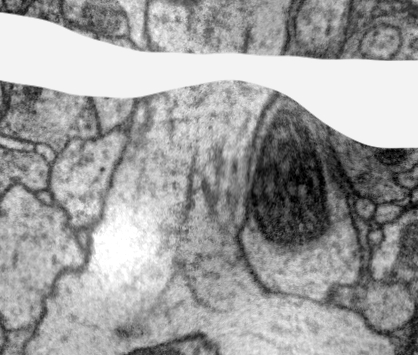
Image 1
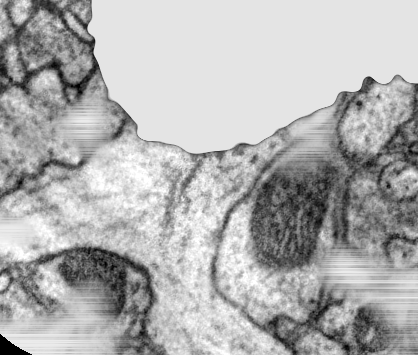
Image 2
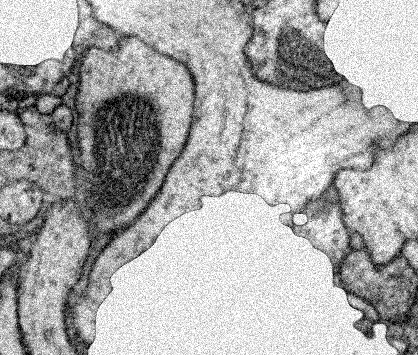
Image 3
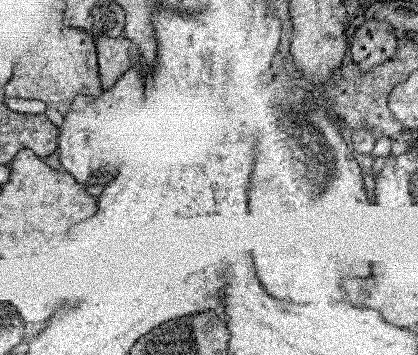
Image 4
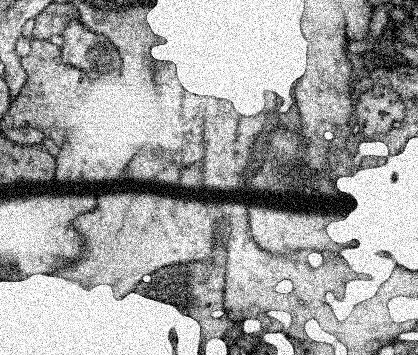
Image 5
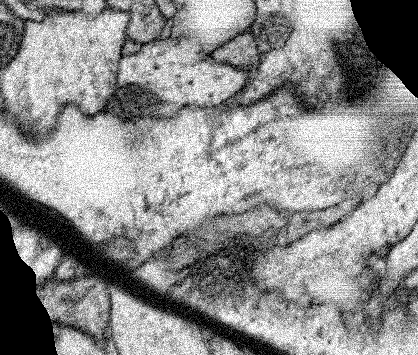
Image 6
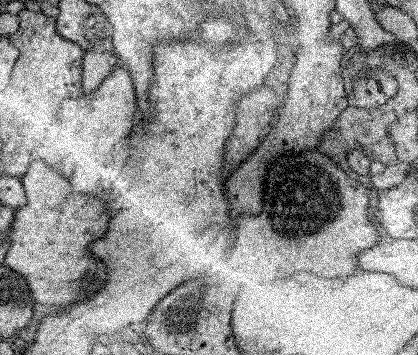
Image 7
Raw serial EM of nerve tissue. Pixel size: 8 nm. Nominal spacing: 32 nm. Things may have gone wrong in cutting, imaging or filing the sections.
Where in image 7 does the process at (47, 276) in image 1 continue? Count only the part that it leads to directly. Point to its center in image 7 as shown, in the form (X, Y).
(48, 241)

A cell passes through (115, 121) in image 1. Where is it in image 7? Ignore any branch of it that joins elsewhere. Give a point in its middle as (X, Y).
(97, 66)

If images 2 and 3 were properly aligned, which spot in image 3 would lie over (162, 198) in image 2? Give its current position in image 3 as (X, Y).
(252, 150)

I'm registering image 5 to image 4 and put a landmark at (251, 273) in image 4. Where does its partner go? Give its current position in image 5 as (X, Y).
(248, 228)

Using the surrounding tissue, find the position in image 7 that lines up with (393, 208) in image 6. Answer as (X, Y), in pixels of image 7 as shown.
(307, 0)

